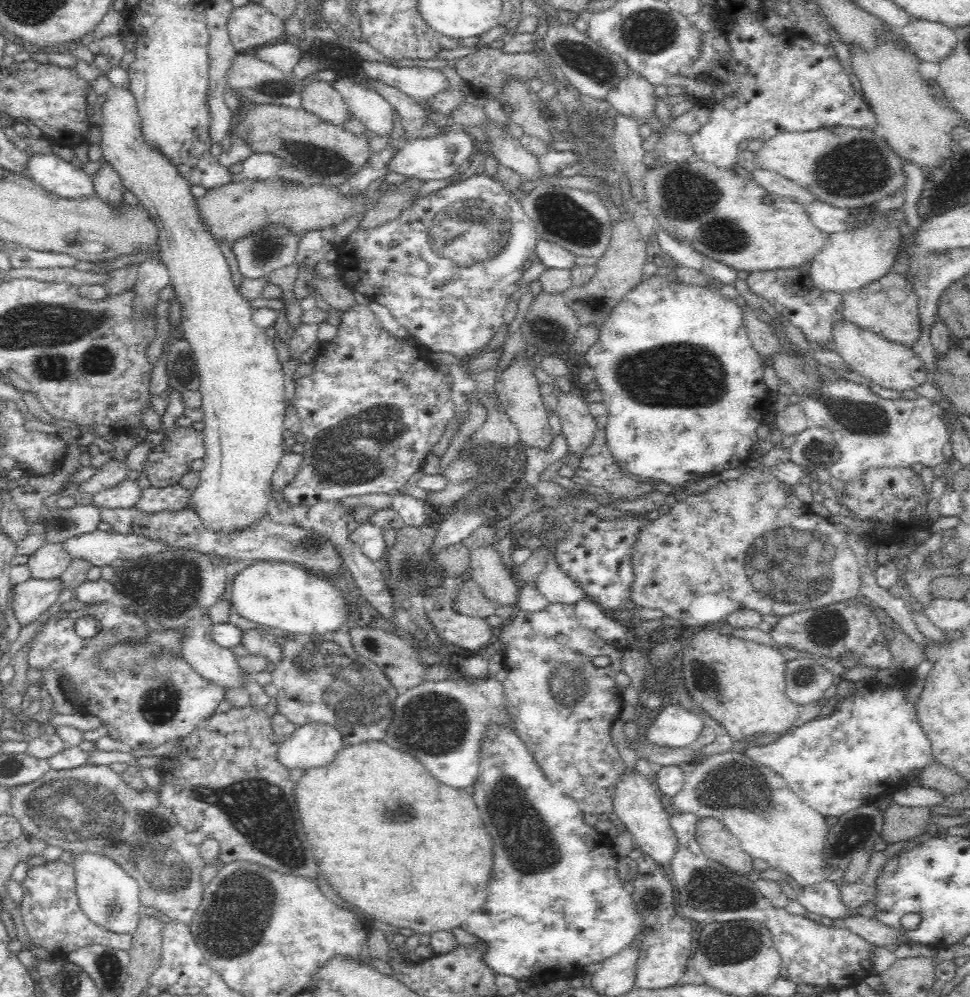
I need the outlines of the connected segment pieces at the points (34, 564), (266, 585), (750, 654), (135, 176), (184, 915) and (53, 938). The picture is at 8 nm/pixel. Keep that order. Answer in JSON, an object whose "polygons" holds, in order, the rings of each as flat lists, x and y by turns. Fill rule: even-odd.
{"polygons":[[[44,543,28,558,27,566,32,577,51,579,60,577,71,562,61,543]],[[254,561,235,574,229,594,232,611,238,616,254,625,291,632,293,636,340,629,347,619,344,593,332,585,332,579,314,575,288,562]],[[718,625,702,626,689,637,687,647,681,654,680,664,684,671,686,689,732,735,732,751,745,752,745,746,750,742,742,741,744,737,760,733,780,734,799,718,801,707,788,701,785,695,786,661,775,647,724,634,718,630]],[[111,86,105,93,105,100,100,108,99,144,103,157,99,160,100,170,91,175,93,190,102,199,117,205,124,201,124,187,128,188,159,224,162,249,160,260,168,269,170,284,181,306,182,338,191,344,194,351,201,380,201,409,205,415,205,427,202,430,206,446,204,465,199,471,199,486,192,491,190,506,198,512,204,525,220,531,233,531,257,521,266,512,266,490,271,486,273,472,284,456,283,422,287,403,284,398,282,363,277,357,274,341,252,322,252,305,234,286,230,267,219,245,209,236,204,225,201,225,202,221,193,204,191,185,161,154,143,144,139,131,140,119,136,99,129,88]],[[86,763,71,769,50,769,38,780,10,788,10,791,12,815,21,824,23,832,60,847,69,855,84,851,108,855,140,885,139,898,143,909,152,907,171,920,190,924,201,904,203,886,200,873,205,864,199,857,197,847,186,840,187,830,179,825,174,814,160,802,156,791,132,790,108,765]],[[60,859,28,869,20,886,23,892,20,908,28,936,36,947,51,952,53,959,66,958,68,952,88,944,104,944,124,951,132,947,133,936,130,933,118,934,105,930,84,915,75,891,71,866]]]}

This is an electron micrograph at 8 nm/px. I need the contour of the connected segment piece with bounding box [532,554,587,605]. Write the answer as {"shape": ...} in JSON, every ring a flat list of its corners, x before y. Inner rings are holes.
{"shape":[[553,554,547,560,544,570,533,578,532,583,536,590,551,603,574,605,587,597,586,591,580,587,580,583,561,570]]}

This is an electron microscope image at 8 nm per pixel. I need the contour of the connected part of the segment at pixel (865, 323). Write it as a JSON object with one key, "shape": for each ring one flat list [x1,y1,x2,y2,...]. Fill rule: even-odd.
{"shape":[[891,270,857,289,843,292,842,318,868,329,890,342,910,347,919,335,919,298,914,292,912,282,902,274]]}

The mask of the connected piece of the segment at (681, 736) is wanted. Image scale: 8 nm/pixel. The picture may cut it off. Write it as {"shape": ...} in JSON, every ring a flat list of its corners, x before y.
{"shape":[[664,704,644,728,642,737,662,747,689,747,698,738,704,725,699,714,683,707]]}

